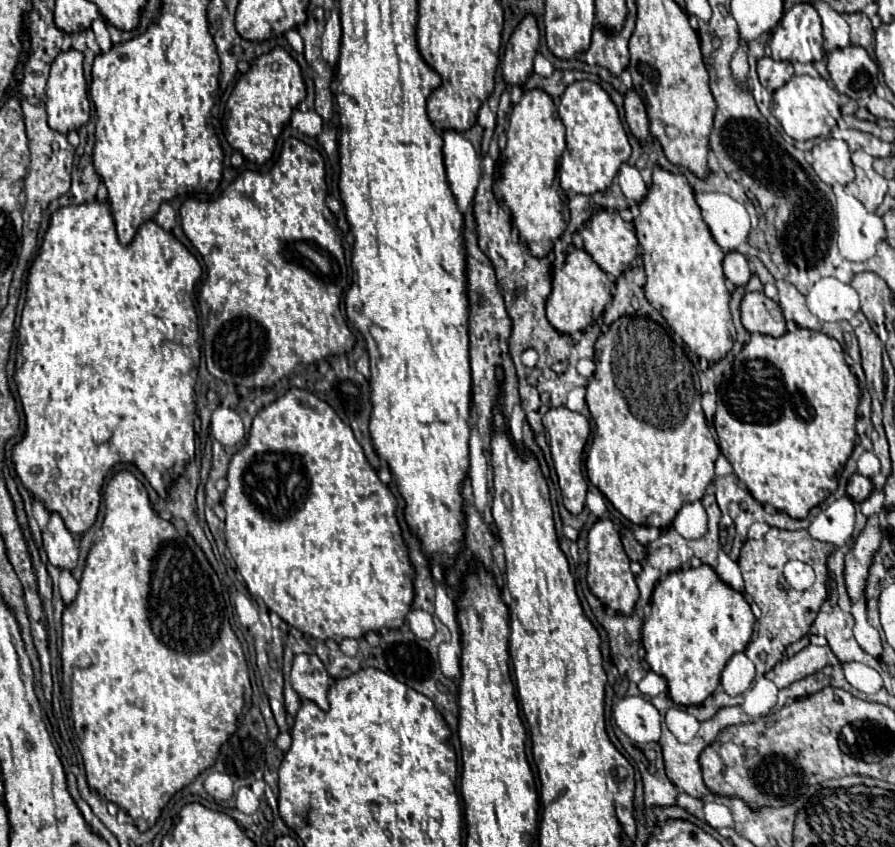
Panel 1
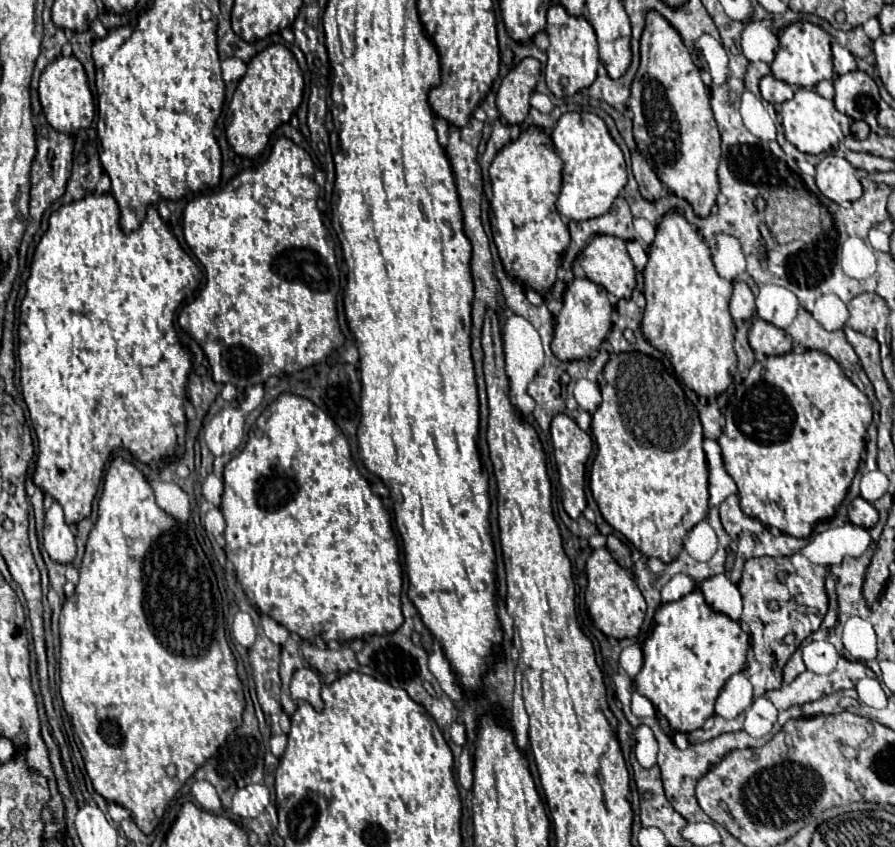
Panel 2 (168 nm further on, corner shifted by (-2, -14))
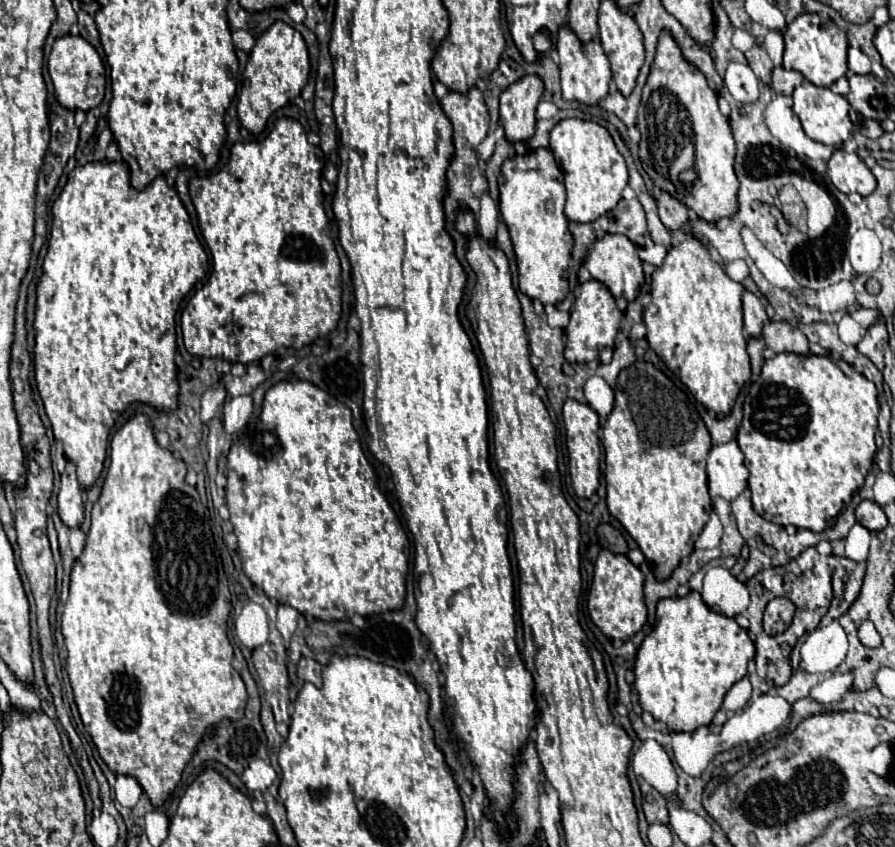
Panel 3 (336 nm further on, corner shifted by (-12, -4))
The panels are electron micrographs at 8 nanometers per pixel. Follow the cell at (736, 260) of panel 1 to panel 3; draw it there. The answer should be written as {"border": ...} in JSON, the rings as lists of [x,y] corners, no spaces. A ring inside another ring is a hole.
{"border":[[[746,290],[742,296],[742,308],[744,308],[744,330],[746,330],[746,334],[748,336],[760,336],[762,326],[768,320],[760,298],[756,294],[752,294],[750,290]]]}

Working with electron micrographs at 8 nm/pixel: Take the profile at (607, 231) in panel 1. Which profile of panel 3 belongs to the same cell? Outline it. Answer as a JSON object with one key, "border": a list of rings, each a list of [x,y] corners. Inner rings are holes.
{"border":[[[606,234],[600,240],[596,240],[590,246],[590,252],[584,260],[584,266],[592,274],[594,280],[606,284],[614,298],[624,296],[628,302],[636,300],[640,286],[644,284],[644,270],[642,270],[642,260],[636,254],[636,246],[622,234]]]}

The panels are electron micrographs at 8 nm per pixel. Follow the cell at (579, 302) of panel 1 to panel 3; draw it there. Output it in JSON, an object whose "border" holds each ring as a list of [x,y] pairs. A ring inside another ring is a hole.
{"border":[[[598,280],[584,282],[580,288],[580,294],[574,300],[570,324],[565,329],[564,357],[566,360],[572,364],[576,364],[576,362],[586,364],[586,362],[598,360],[598,356],[604,348],[614,346],[614,338],[616,338],[618,328],[620,328],[620,318],[622,318],[622,312],[616,306],[616,300],[610,294],[610,290]]]}

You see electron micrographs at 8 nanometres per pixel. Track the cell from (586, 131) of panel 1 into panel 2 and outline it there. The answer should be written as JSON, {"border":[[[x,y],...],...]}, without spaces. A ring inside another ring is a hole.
{"border":[[[568,112],[558,120],[550,138],[562,160],[562,190],[556,202],[558,214],[576,222],[606,214],[626,186],[624,156],[608,134],[606,124],[590,112]]]}

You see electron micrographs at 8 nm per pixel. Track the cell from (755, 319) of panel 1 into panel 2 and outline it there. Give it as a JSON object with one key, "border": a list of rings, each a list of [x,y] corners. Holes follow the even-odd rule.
{"border":[[[754,318],[750,328],[750,346],[756,354],[780,356],[792,350],[792,338],[788,338],[786,330],[776,328],[762,318]]]}

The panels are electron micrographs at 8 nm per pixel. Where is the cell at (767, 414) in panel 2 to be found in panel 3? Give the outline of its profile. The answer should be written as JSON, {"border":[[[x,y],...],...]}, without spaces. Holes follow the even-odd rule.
{"border":[[[782,352],[782,354],[776,354],[774,358],[766,360],[764,366],[762,366],[762,374],[760,374],[760,380],[754,382],[750,386],[750,392],[744,400],[744,418],[742,418],[742,424],[738,428],[738,434],[736,434],[736,440],[738,440],[738,446],[742,448],[744,452],[744,464],[746,468],[750,470],[750,478],[748,478],[748,486],[752,490],[752,504],[754,504],[754,510],[774,522],[774,524],[792,524],[796,528],[806,528],[806,530],[812,530],[812,532],[822,532],[824,528],[832,526],[836,522],[836,516],[846,508],[846,504],[850,502],[852,494],[862,488],[864,484],[864,476],[870,472],[872,468],[872,458],[874,458],[874,452],[877,451],[876,442],[874,442],[874,436],[877,432],[877,418],[879,414],[879,402],[878,392],[876,392],[876,386],[874,382],[866,380],[860,372],[856,372],[848,362],[844,360],[830,360],[828,356],[816,356],[812,352],[808,354],[794,354],[794,352]]]}

